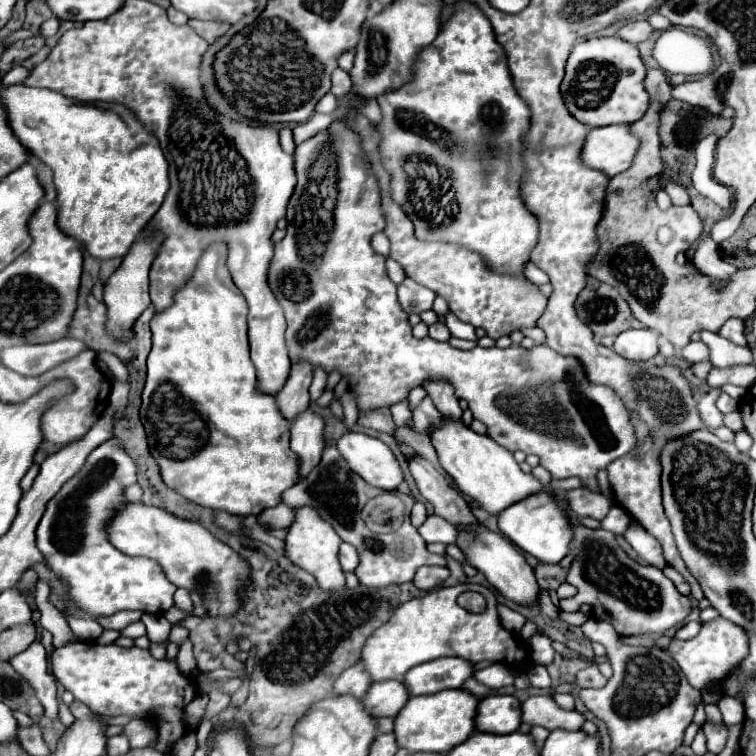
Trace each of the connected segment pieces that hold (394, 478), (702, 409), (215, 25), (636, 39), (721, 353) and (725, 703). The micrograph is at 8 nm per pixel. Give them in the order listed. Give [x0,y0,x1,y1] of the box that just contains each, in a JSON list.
[[336,432,404,492],[698,388,723,431],[188,20,230,42],[618,20,652,44],[700,332,752,366],[718,696,744,726]]

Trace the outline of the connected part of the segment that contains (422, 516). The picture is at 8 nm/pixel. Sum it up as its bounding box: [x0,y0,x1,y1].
[410,502,428,528]

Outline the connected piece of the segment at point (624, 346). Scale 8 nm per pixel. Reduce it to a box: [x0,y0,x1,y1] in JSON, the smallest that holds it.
[612,328,658,360]

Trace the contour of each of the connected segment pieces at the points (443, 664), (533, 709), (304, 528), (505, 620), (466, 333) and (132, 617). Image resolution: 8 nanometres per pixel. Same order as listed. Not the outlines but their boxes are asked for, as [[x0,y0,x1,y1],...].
[[402,658,472,696],[522,694,584,730],[286,506,346,590],[498,610,526,632],[445,314,478,341],[98,610,144,630]]

